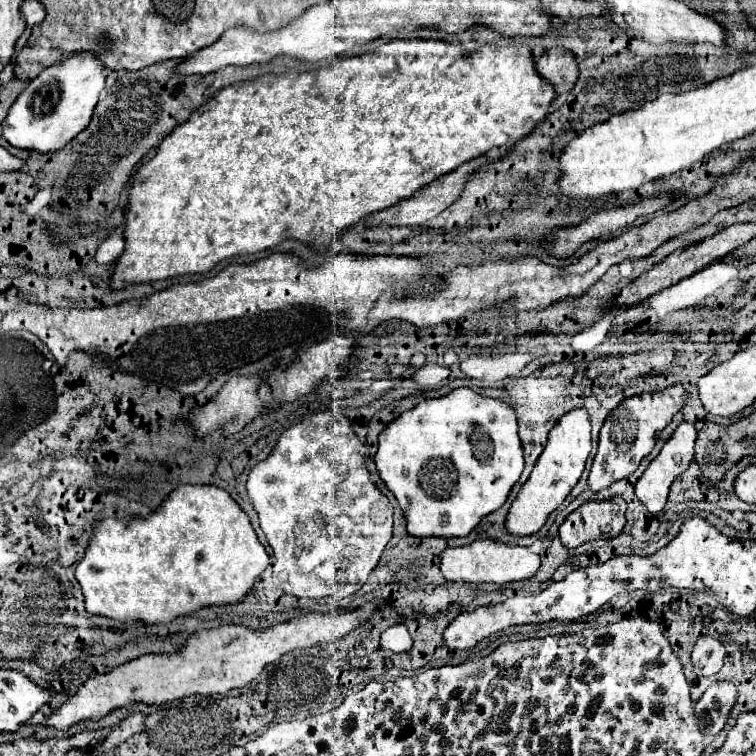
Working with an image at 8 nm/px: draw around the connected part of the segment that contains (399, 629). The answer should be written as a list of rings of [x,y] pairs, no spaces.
[[[403,623],[391,625],[389,629],[385,629],[381,633],[381,649],[389,649],[389,651],[395,651],[395,653],[405,653],[405,651],[411,649],[411,645],[413,645],[411,635],[409,635],[409,631]]]

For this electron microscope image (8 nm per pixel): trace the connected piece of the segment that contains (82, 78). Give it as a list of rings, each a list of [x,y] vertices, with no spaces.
[[[71,53],[63,61],[49,65],[11,105],[3,121],[3,137],[21,149],[35,149],[41,153],[65,147],[77,133],[81,133],[93,115],[99,93],[105,87],[105,65],[99,63],[95,53]]]

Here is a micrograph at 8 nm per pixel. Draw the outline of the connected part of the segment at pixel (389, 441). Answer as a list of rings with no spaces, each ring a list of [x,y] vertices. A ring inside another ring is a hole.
[[[469,387],[453,389],[449,395],[419,401],[413,409],[387,423],[379,433],[375,465],[399,501],[407,519],[407,531],[415,537],[463,537],[491,511],[497,511],[511,487],[523,473],[523,449],[517,435],[517,413],[505,401],[483,397]]]

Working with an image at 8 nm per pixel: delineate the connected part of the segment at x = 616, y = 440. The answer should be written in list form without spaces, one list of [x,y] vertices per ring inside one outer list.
[[[669,385],[667,389],[661,389],[655,393],[641,393],[641,395],[629,397],[627,401],[621,401],[619,407],[615,407],[609,413],[599,433],[599,447],[597,447],[597,453],[593,457],[593,465],[589,471],[591,491],[597,493],[609,487],[611,483],[631,475],[639,467],[641,459],[655,447],[659,433],[667,427],[673,415],[681,411],[683,393],[685,393],[683,385]]]

